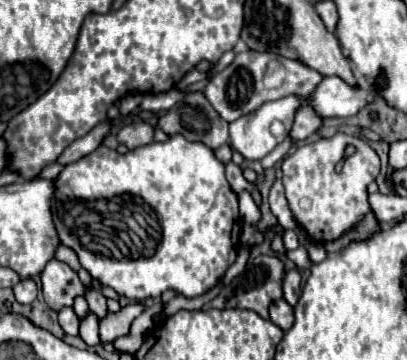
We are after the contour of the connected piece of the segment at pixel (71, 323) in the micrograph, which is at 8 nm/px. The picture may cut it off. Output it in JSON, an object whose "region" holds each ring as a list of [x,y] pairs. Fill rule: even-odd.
{"region":[[[72,306],[60,308],[60,312],[58,312],[58,322],[60,322],[60,326],[64,328],[66,334],[72,334],[72,336],[78,334],[78,324],[80,324],[80,320],[78,320],[78,316],[76,316],[76,312],[74,312]]]}

